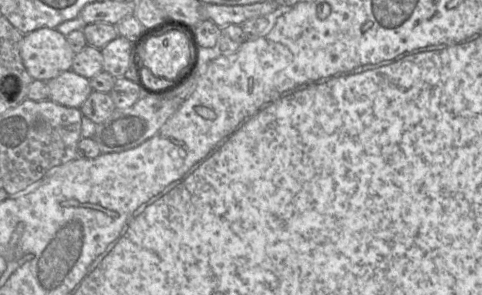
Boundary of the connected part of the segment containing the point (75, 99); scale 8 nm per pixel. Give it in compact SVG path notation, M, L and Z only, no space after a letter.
M69 70L46 82L49 100L67 107L80 108L93 92L89 79Z

